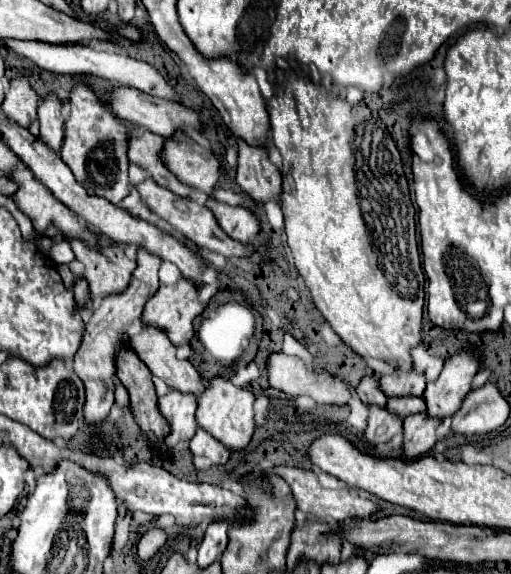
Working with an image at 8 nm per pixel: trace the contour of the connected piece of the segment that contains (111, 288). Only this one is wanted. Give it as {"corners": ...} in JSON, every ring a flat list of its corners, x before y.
{"corners":[[70,240,70,246,76,254,76,260,84,264,84,276,90,282,90,296,94,308,98,308,102,298,126,290,126,286,132,280,136,262,132,262,124,254,122,244,112,242,110,246,94,250,94,248,86,248,82,240,80,242]]}

